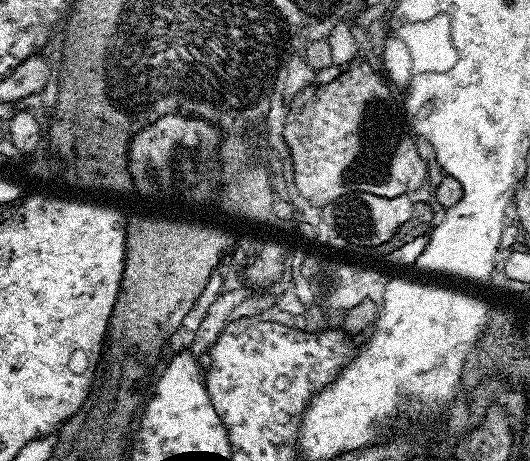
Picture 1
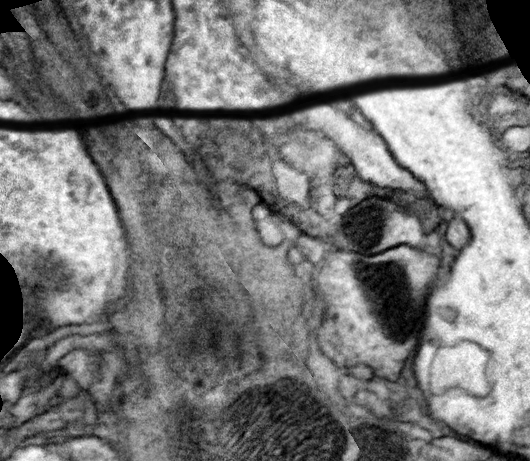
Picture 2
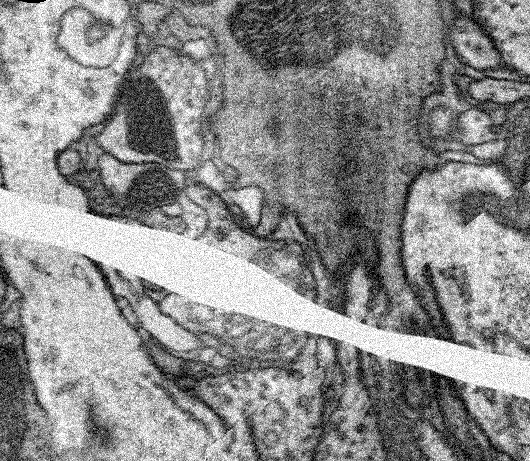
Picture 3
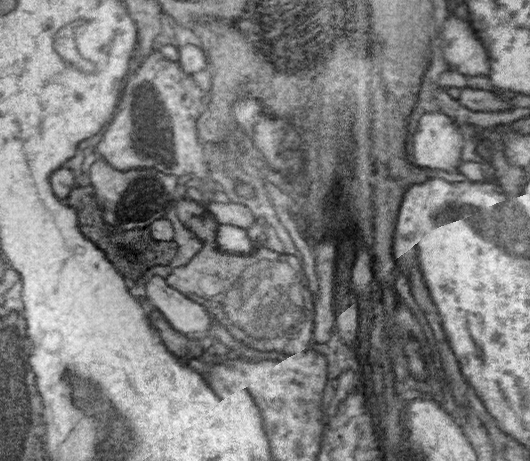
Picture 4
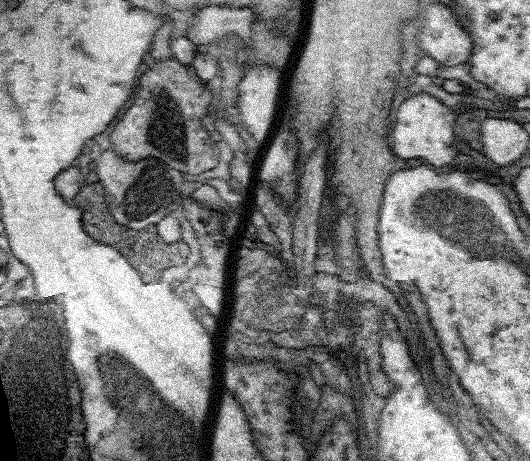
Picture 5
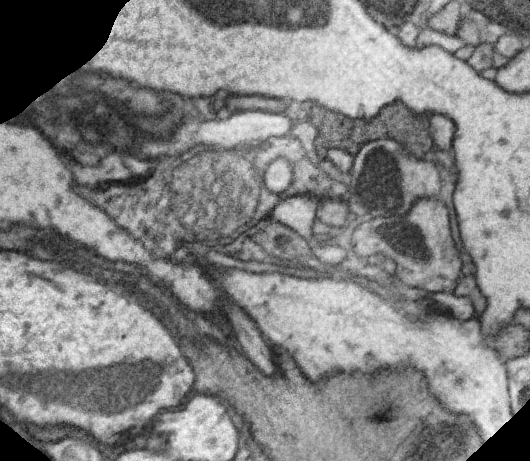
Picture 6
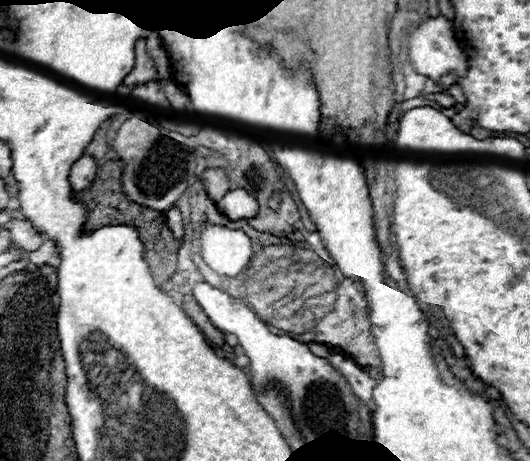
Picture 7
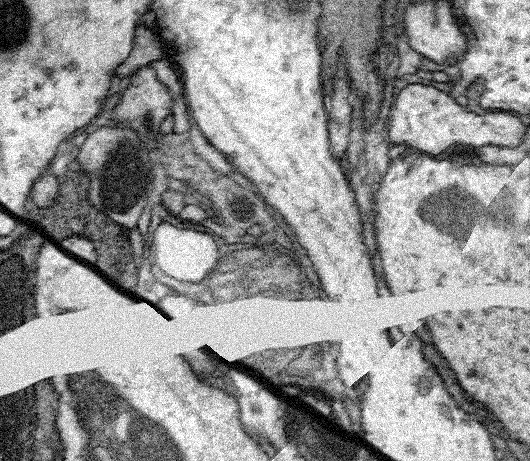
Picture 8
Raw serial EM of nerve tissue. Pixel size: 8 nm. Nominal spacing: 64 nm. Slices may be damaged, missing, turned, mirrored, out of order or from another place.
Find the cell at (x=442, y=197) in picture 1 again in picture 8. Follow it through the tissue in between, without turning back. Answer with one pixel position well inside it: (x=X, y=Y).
(x=45, y=191)

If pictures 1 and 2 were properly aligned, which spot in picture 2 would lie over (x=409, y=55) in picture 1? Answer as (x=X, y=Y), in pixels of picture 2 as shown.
(x=442, y=367)

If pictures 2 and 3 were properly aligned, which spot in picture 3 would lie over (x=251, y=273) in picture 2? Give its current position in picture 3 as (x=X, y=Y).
(x=278, y=163)

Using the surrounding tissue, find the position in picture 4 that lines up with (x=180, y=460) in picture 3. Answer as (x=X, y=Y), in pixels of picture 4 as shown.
(x=204, y=434)

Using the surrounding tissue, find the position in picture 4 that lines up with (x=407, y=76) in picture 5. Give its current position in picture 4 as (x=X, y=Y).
(x=421, y=84)

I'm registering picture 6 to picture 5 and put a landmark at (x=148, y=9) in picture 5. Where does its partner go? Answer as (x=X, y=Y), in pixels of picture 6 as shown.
(x=506, y=314)

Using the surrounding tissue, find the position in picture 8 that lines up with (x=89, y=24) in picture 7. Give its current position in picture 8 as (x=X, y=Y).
(x=86, y=9)

